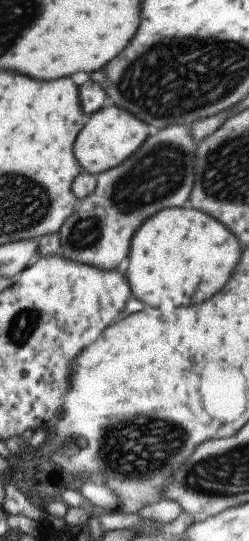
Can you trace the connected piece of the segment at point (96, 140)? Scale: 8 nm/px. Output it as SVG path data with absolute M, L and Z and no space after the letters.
M109 102L99 112L88 116L85 128L75 143L75 152L81 166L96 177L136 154L149 136L149 123L136 114Z

